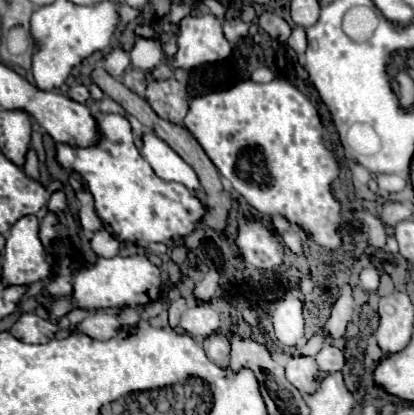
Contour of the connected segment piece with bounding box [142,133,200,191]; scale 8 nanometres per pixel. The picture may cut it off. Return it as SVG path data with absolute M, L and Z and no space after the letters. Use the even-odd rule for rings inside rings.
M154 133L144 135L142 153L144 153L146 161L152 165L154 173L162 181L182 183L190 191L200 189L200 181L198 181L194 169L186 161L182 161L182 157L174 149L170 149L168 143L164 143L160 137L156 137Z

